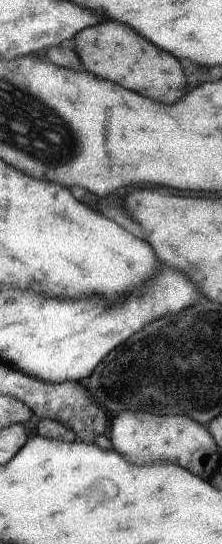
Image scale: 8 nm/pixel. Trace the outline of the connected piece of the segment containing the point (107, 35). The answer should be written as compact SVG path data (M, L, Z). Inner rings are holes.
M100 21L100 25L80 30L73 40L74 53L80 57L82 65L98 77L110 79L126 89L144 93L144 97L164 103L172 103L180 95L188 93L188 73L184 73L184 61L180 61L180 57L172 57L172 53L164 53L124 23Z

